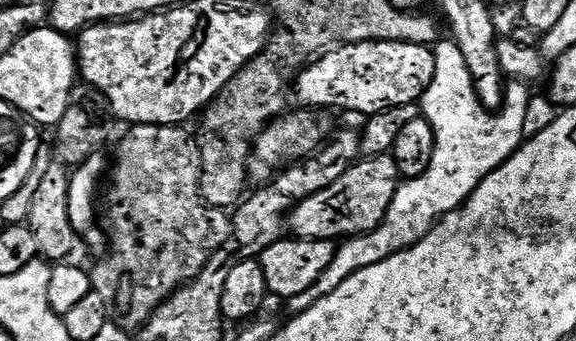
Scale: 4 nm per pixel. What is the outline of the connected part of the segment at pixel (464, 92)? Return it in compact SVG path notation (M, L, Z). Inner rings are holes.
M443 39L433 50L436 57L435 76L419 100L420 114L435 133L435 157L431 157L427 173L417 179L404 180L398 186L385 220L374 231L366 235L354 235L337 247L335 257L331 257L331 265L323 269L319 281L315 281L311 289L287 301L290 316L311 309L319 297L327 297L327 293L339 289L339 285L343 285L351 273L359 273L359 269L367 269L367 265L379 265L379 261L387 261L387 257L406 251L418 243L442 215L462 207L481 184L483 177L507 162L525 142L525 118L529 115L526 84L521 81L510 82L501 110L496 113L487 111L473 88L470 70L457 43L452 39Z

